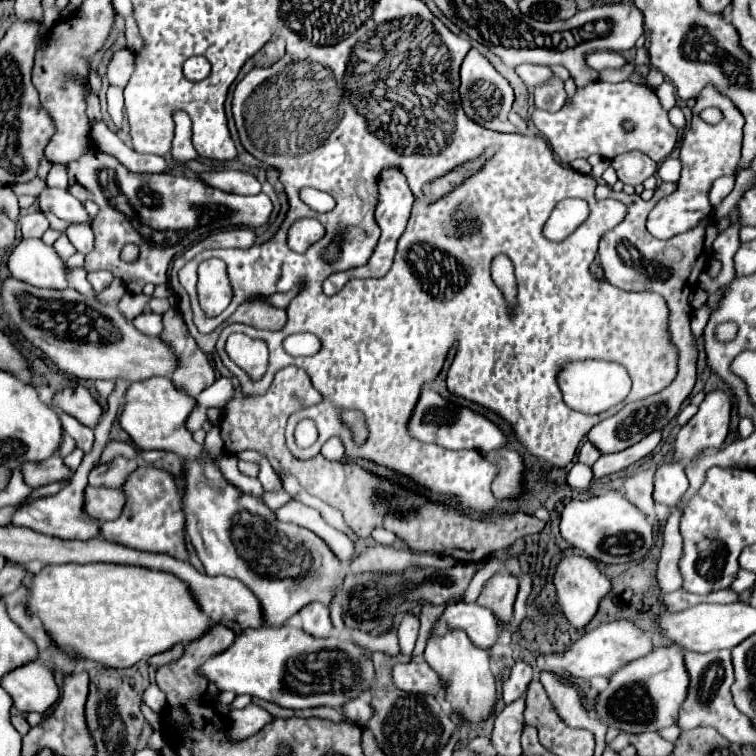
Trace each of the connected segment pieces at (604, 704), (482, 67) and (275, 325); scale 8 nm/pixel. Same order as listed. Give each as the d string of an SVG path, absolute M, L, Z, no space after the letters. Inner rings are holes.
M665 644L655 648L649 656L637 658L625 664L611 676L607 690L599 694L597 712L601 718L607 720L609 726L615 726L629 734L661 730L679 718L679 708L687 698L689 676L687 666L683 660L683 646L679 644ZM645 718L645 720L643 720Z
M475 48L469 50L469 54L465 56L465 60L461 64L461 88L459 88L459 92L461 92L463 110L473 122L477 122L483 128L497 130L497 132L517 132L517 128L507 118L511 104L515 100L513 90L511 90L509 82Z
M261 298L245 302L233 314L233 322L243 322L255 328L265 328L265 330L281 330L285 320L287 320L287 314L283 310L269 306Z

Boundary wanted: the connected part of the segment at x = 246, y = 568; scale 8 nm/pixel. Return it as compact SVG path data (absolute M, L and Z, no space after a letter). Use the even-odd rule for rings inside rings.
M211 426L207 432L205 448L213 456L213 462L205 466L185 462L187 494L183 496L187 508L185 532L205 572L209 576L223 574L241 580L257 596L265 626L283 626L311 602L331 606L345 576L333 550L311 530L279 522L259 498L241 496L237 488L225 482L217 466L217 460L223 456L219 426Z

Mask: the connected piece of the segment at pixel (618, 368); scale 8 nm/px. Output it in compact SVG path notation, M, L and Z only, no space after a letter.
M573 360L563 364L563 368L557 374L559 388L563 392L563 400L573 410L585 412L585 414L599 414L619 402L627 396L627 382L629 374L622 365L607 360Z

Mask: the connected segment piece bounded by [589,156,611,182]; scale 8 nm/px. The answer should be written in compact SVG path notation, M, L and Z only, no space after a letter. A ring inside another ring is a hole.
M591 156L591 158L589 158L589 164L592 166L591 176L601 182L601 174L605 172L611 162L609 162L607 158L601 158L601 156Z

